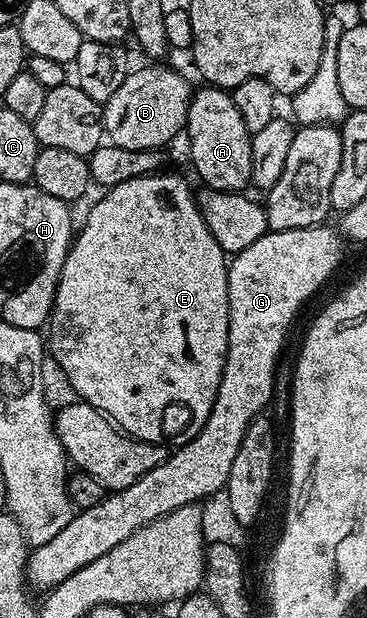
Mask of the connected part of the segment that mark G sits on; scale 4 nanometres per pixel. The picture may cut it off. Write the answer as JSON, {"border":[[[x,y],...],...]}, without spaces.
{"border":[[[323,224],[308,228],[292,228],[291,230],[270,230],[256,244],[248,244],[244,252],[233,255],[229,259],[226,275],[228,276],[228,352],[224,372],[220,380],[220,388],[216,392],[216,400],[212,404],[212,412],[208,412],[208,420],[204,428],[192,440],[177,447],[152,472],[140,476],[136,484],[128,484],[128,488],[107,493],[100,504],[87,510],[78,510],[72,520],[57,536],[52,536],[48,544],[40,544],[29,551],[26,560],[26,581],[31,587],[49,592],[53,586],[68,580],[72,572],[92,564],[92,560],[100,560],[104,552],[112,552],[116,544],[122,544],[132,536],[132,532],[141,526],[148,525],[160,516],[168,516],[168,512],[176,512],[176,508],[193,506],[201,503],[201,498],[210,498],[214,493],[225,491],[228,472],[232,472],[232,463],[236,460],[236,452],[240,452],[240,440],[244,440],[244,432],[254,423],[255,418],[270,402],[274,394],[274,373],[278,370],[278,357],[282,354],[282,345],[286,342],[286,333],[298,314],[298,309],[329,280],[342,258],[344,239],[333,225]]]}

